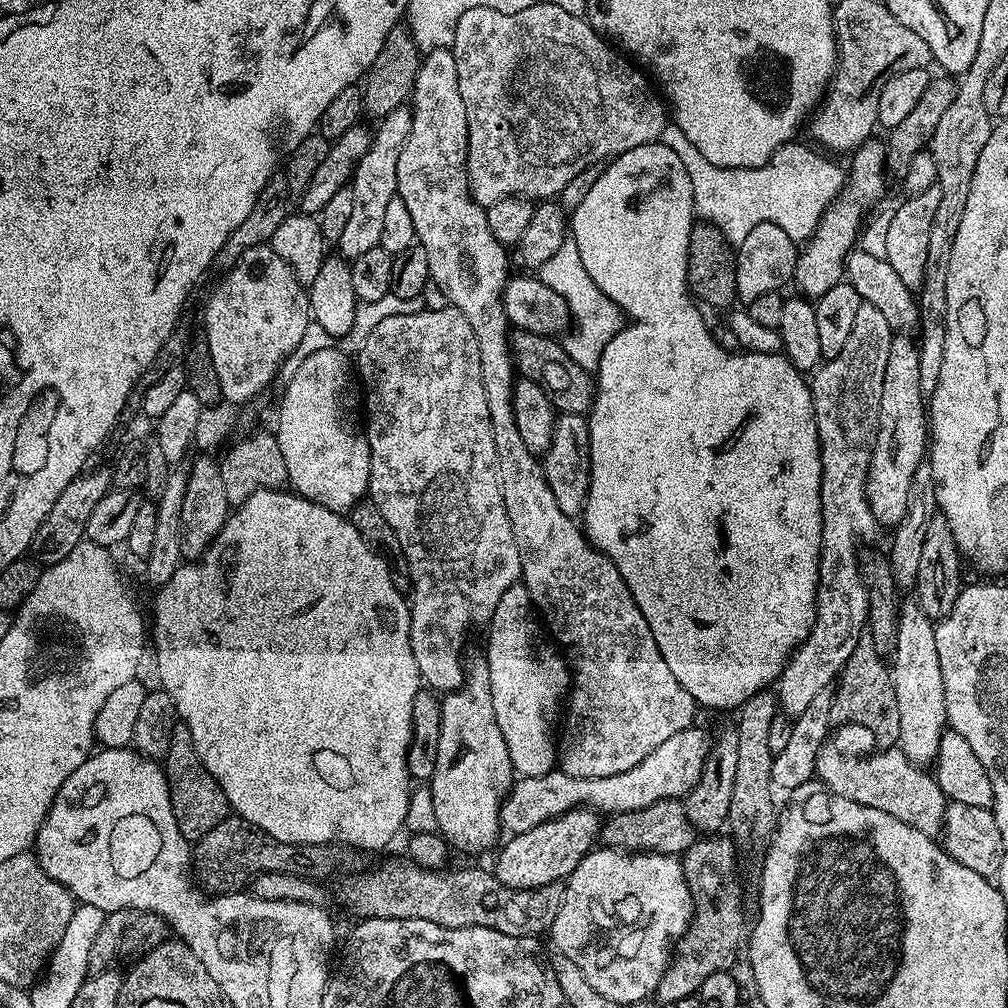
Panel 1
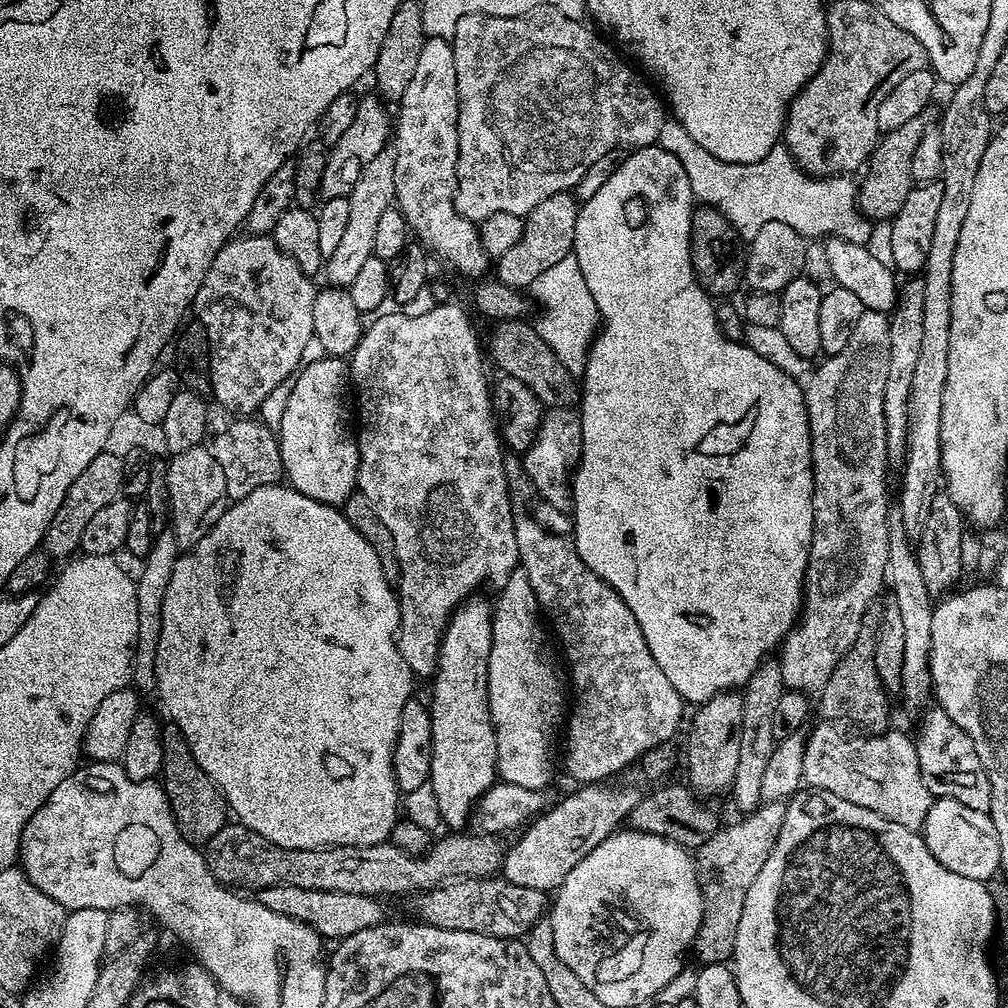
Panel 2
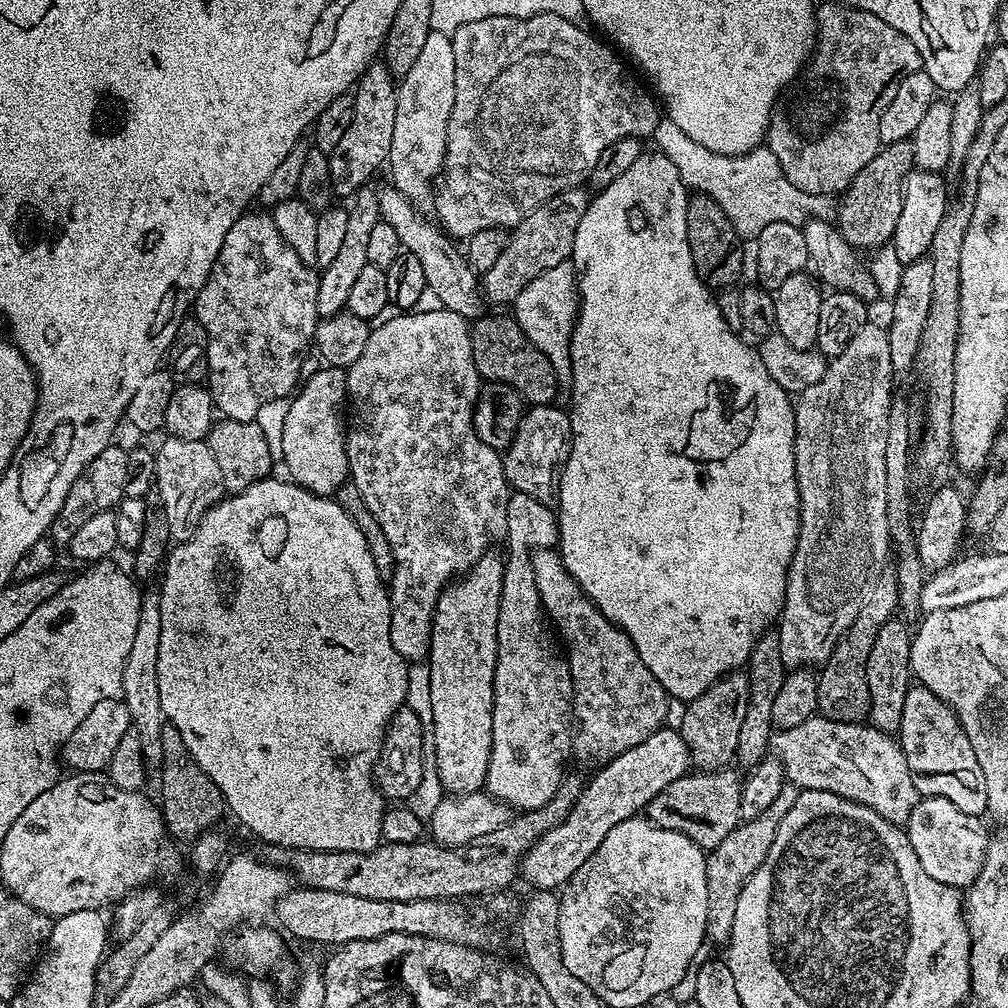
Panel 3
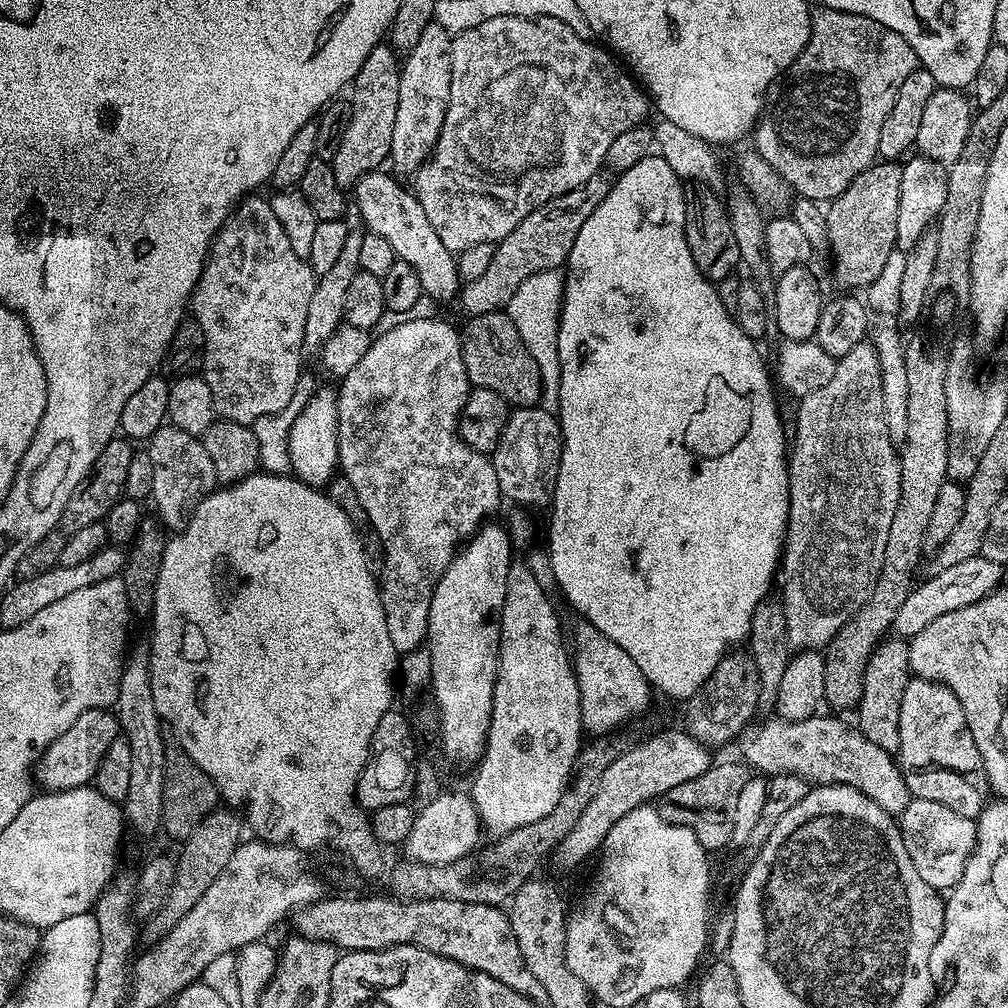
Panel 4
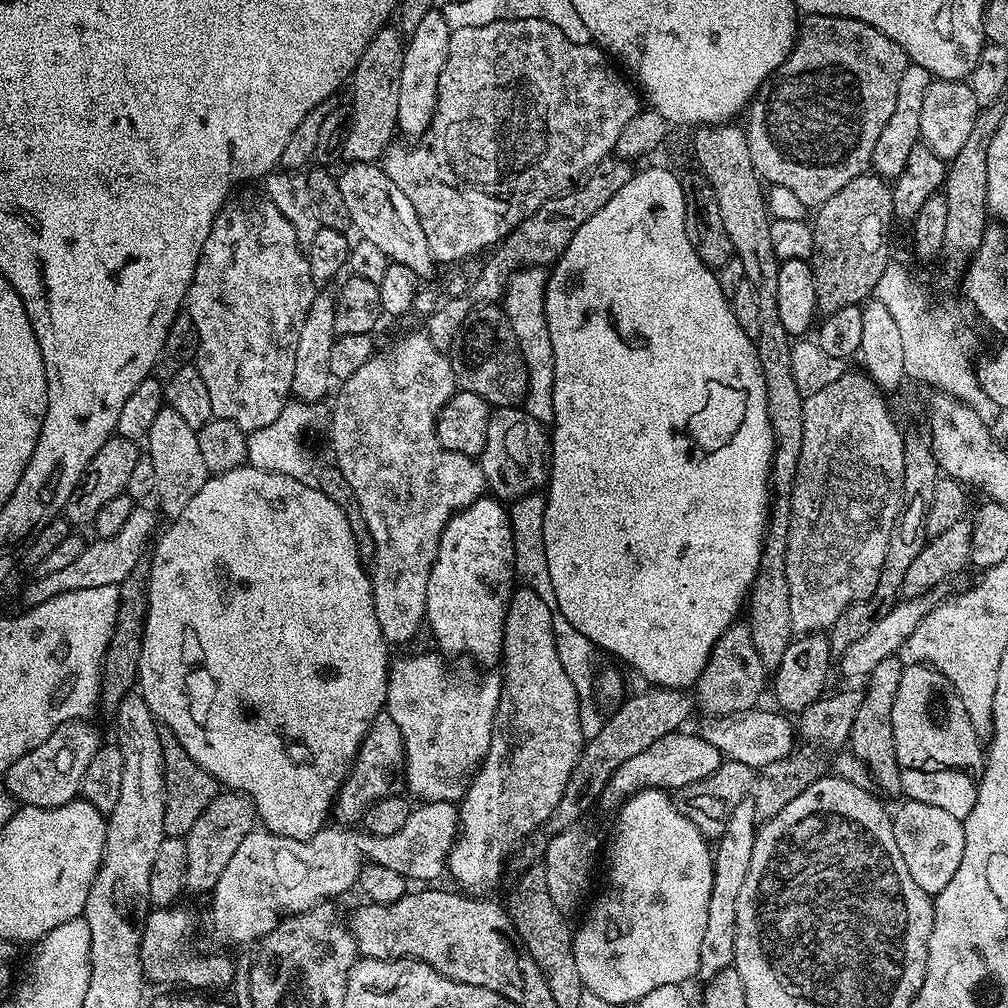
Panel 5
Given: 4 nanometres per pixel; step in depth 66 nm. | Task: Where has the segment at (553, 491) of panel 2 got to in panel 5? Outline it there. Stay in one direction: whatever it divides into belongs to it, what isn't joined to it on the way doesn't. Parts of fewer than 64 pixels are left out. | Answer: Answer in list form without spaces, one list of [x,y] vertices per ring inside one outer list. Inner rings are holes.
[[[523,407],[496,408],[489,415],[486,442],[478,463],[488,483],[487,491],[501,502],[539,493],[548,483],[552,445],[550,432]]]

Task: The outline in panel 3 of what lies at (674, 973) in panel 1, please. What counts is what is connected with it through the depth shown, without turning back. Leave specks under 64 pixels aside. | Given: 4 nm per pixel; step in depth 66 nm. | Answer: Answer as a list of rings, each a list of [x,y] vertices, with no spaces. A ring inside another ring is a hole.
[[[785,786],[774,798],[774,802],[758,818],[741,822],[733,832],[726,834],[718,846],[711,849],[706,856],[706,890],[708,891],[708,930],[707,939],[720,946],[727,945],[734,930],[734,914],[738,911],[738,898],[746,886],[746,882],[762,866],[766,854],[770,854],[770,846],[774,846],[774,834],[778,834],[778,826],[786,814],[790,814],[790,806],[794,806],[797,789]]]

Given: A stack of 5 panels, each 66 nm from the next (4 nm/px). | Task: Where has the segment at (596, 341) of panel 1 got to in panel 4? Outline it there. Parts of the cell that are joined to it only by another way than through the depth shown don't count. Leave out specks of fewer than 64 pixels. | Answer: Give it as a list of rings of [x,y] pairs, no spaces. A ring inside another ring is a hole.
[[[546,270],[542,274],[534,274],[518,286],[514,298],[510,298],[506,309],[510,322],[518,330],[522,342],[526,342],[526,350],[530,350],[530,358],[538,362],[538,374],[545,381],[559,381],[560,363],[558,362],[558,326],[560,325],[560,304],[564,300],[564,276],[557,270]]]

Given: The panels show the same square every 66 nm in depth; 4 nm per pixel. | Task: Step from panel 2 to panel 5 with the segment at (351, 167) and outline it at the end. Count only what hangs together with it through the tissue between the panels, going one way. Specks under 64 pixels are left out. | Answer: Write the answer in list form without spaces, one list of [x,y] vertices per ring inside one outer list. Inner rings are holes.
[[[385,26],[370,38],[370,46],[362,50],[358,66],[351,74],[352,112],[346,129],[342,156],[353,164],[370,164],[383,157],[393,143],[398,129],[398,82],[402,78],[402,58],[406,40],[399,27]]]

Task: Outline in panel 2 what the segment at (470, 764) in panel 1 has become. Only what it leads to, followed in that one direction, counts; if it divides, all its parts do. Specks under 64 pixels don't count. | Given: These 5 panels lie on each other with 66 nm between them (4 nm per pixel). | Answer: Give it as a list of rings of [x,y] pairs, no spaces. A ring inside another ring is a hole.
[[[469,598],[453,612],[448,619],[448,625],[444,627],[444,637],[440,640],[440,655],[436,658],[436,671],[432,684],[432,700],[430,699],[430,711],[432,713],[432,761],[430,762],[430,782],[434,786],[434,795],[438,798],[438,810],[441,821],[445,825],[449,824],[449,829],[460,830],[467,820],[473,815],[474,809],[480,800],[497,783],[498,773],[496,763],[498,762],[498,742],[496,741],[496,731],[492,725],[492,715],[490,714],[490,702],[488,701],[488,667],[490,666],[490,646],[492,645],[492,609],[493,605],[480,598]]]

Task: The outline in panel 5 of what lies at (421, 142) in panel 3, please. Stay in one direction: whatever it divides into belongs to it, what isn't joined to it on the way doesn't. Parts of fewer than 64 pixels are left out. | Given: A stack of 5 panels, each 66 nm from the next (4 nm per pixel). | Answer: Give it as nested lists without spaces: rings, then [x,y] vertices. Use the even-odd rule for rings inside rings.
[[[433,10],[422,17],[422,22],[418,22],[418,30],[407,37],[402,58],[402,78],[398,82],[396,127],[411,138],[420,137],[434,118],[434,110],[438,106],[438,78],[442,66],[446,66],[452,30],[443,11]]]

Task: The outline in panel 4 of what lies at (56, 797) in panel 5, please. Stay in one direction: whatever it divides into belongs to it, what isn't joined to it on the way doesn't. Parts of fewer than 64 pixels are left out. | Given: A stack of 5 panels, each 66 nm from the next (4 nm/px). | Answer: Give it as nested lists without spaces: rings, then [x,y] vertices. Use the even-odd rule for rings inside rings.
[[[95,708],[78,714],[78,718],[74,718],[74,726],[70,726],[66,734],[58,734],[58,738],[54,738],[54,742],[50,742],[47,750],[40,755],[34,769],[35,783],[50,792],[91,785],[106,750],[110,750],[120,735],[120,721],[116,719],[115,711]]]

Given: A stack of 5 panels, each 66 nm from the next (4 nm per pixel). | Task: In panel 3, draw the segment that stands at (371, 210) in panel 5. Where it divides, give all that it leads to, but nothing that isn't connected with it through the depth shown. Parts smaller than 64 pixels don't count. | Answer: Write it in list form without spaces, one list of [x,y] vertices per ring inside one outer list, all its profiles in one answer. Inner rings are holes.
[[[385,186],[379,189],[380,198],[380,215],[384,221],[390,226],[394,226],[394,234],[398,234],[401,249],[410,254],[414,254],[414,258],[418,258],[418,263],[422,265],[422,274],[426,274],[426,282],[428,288],[434,290],[434,294],[438,294],[438,298],[442,302],[442,308],[449,308],[454,314],[464,317],[469,322],[475,322],[482,315],[482,284],[478,279],[478,273],[468,264],[467,255],[463,251],[460,252],[456,248],[452,248],[453,241],[447,232],[441,230],[431,219],[427,220],[423,216],[421,209],[413,204],[411,200],[404,197],[397,188]]]

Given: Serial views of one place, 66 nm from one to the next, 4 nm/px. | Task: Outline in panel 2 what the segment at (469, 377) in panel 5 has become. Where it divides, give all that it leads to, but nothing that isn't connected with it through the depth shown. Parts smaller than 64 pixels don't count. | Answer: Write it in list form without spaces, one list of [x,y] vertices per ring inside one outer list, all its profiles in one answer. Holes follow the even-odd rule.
[[[527,319],[501,320],[493,323],[492,337],[486,340],[486,352],[501,369],[505,376],[518,378],[518,382],[526,382],[530,390],[540,400],[540,403],[548,408],[566,408],[575,405],[578,400],[578,384],[574,377],[558,362],[558,354],[542,342],[542,338],[536,332]]]

